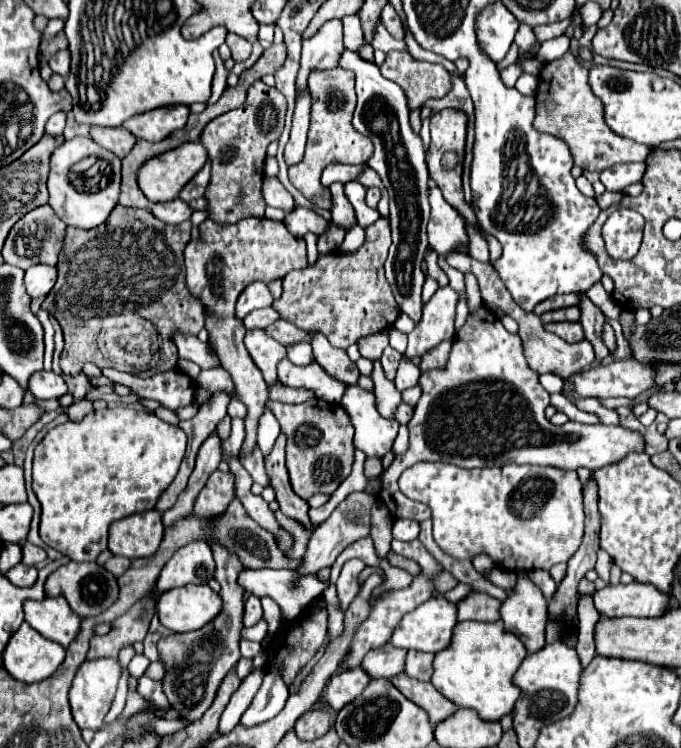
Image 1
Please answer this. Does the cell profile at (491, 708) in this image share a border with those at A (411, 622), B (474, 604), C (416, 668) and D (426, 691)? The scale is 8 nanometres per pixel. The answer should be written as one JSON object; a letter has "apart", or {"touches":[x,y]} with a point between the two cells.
{"A":{"touches":[451,640]},"B":{"touches":[480,620]},"C":{"touches":[433,667]},"D":{"touches":[443,695]}}

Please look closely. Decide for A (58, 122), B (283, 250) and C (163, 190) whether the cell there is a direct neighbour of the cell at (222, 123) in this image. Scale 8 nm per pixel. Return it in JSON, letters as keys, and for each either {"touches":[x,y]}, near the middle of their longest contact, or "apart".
{"A":"apart","B":{"touches":[235,221]},"C":{"touches":[204,147]}}

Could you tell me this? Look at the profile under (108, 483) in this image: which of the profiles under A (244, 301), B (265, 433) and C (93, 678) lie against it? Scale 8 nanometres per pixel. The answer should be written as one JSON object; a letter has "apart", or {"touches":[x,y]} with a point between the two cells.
{"A":"apart","B":"apart","C":"apart"}

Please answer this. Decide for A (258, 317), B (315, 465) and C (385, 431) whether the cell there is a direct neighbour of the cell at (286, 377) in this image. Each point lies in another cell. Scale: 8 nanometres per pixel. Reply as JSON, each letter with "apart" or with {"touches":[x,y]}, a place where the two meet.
{"A":"apart","B":{"touches":[327,401]},"C":{"touches":[344,394]}}

